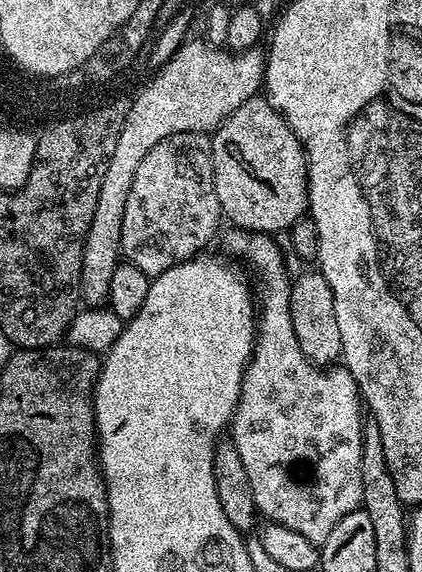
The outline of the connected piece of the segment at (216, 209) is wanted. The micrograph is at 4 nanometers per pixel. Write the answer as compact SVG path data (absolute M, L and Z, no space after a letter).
M198 132L175 134L158 144L154 144L154 148L150 148L150 152L146 152L146 160L142 160L142 164L138 164L138 172L134 172L134 184L130 184L130 200L126 200L126 216L122 216L122 244L120 245L120 253L130 264L142 268L144 275L151 280L157 278L162 272L166 272L166 268L174 268L174 264L182 264L183 262L188 262L191 258L197 257L203 251L200 249L215 236L220 222L222 223L222 215L220 205L218 204L218 192L214 192L211 137L208 134L199 134Z

